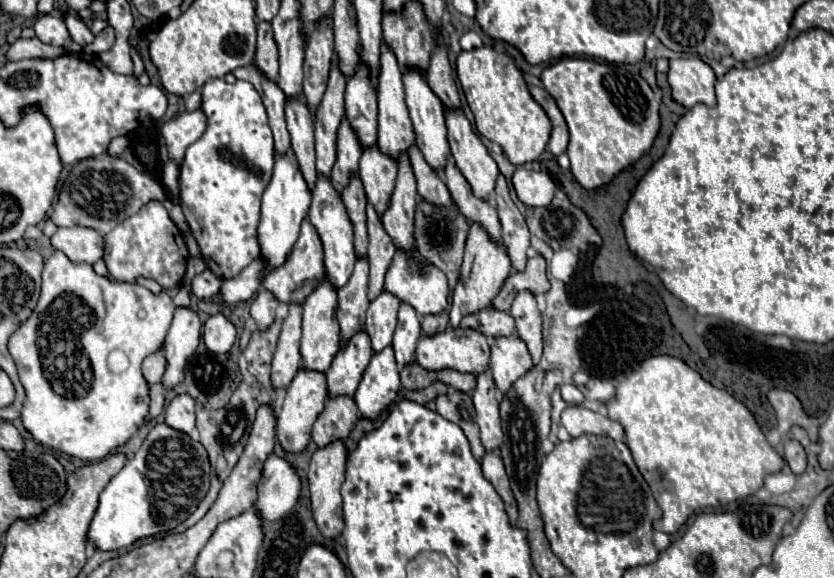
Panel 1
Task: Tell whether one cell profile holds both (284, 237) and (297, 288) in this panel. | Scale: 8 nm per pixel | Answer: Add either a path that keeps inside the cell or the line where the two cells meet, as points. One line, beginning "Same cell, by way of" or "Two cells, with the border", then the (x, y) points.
Two cells, with the border (266, 275), (273, 268), (277, 268), (277, 266), (281, 266), (285, 262), (290, 249), (293, 248), (293, 244), (297, 241), (301, 224), (306, 220)

